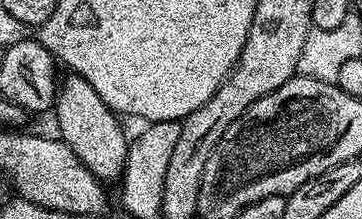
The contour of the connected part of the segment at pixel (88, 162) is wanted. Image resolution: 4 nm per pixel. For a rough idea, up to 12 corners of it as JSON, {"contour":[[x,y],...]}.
{"contour":[[71,72],[59,84],[58,137],[110,183],[129,166],[120,115]]}

